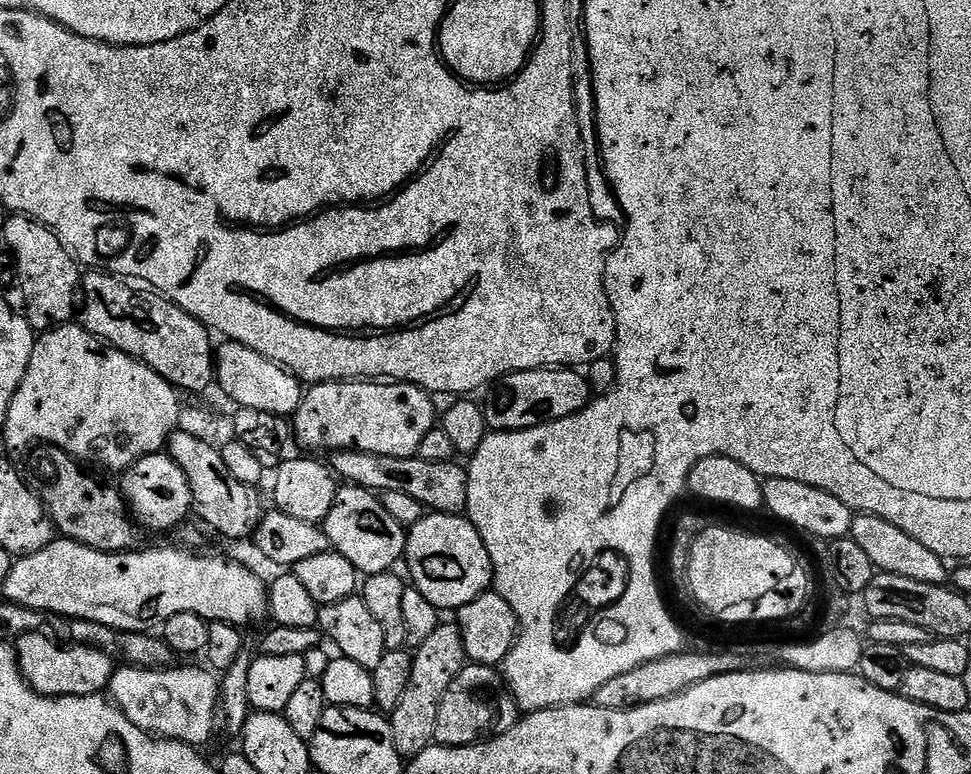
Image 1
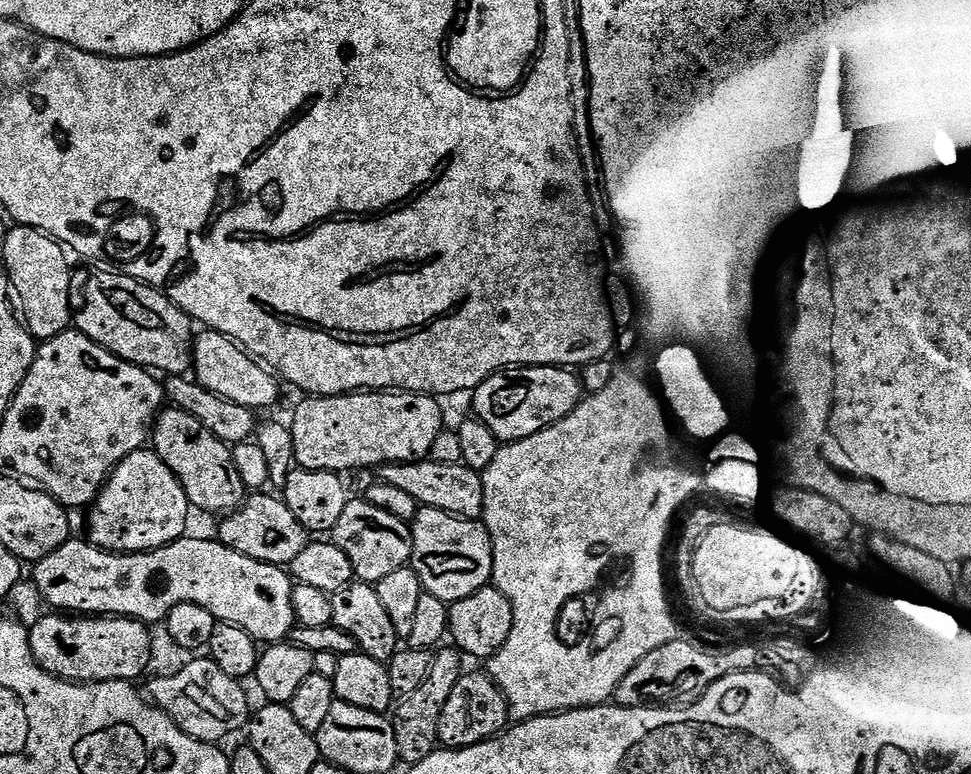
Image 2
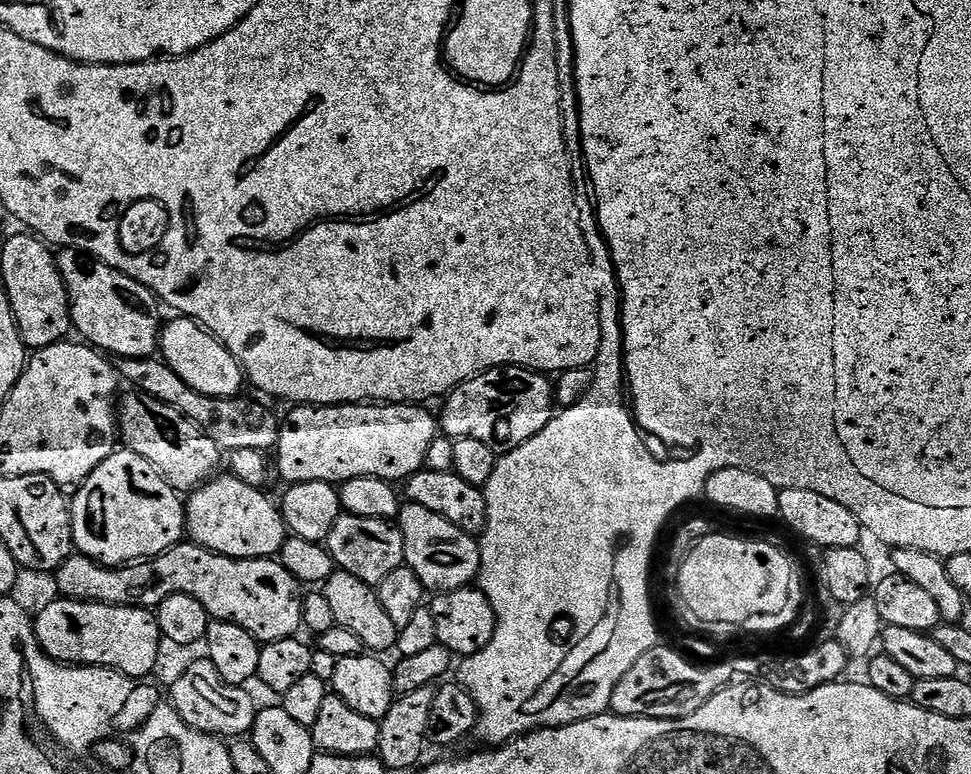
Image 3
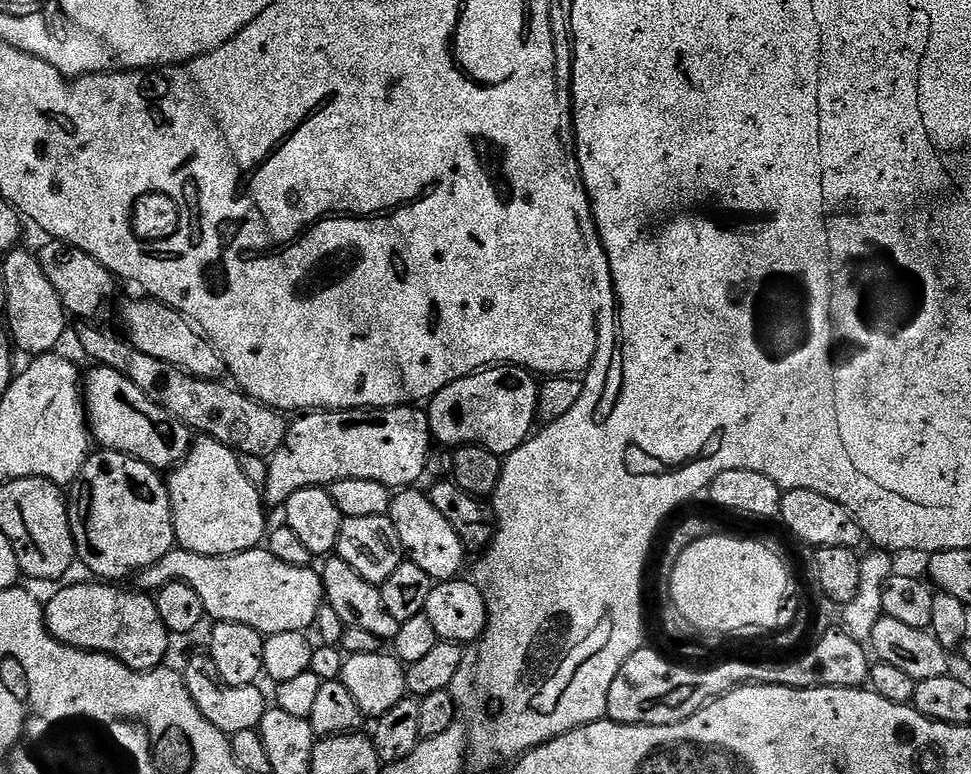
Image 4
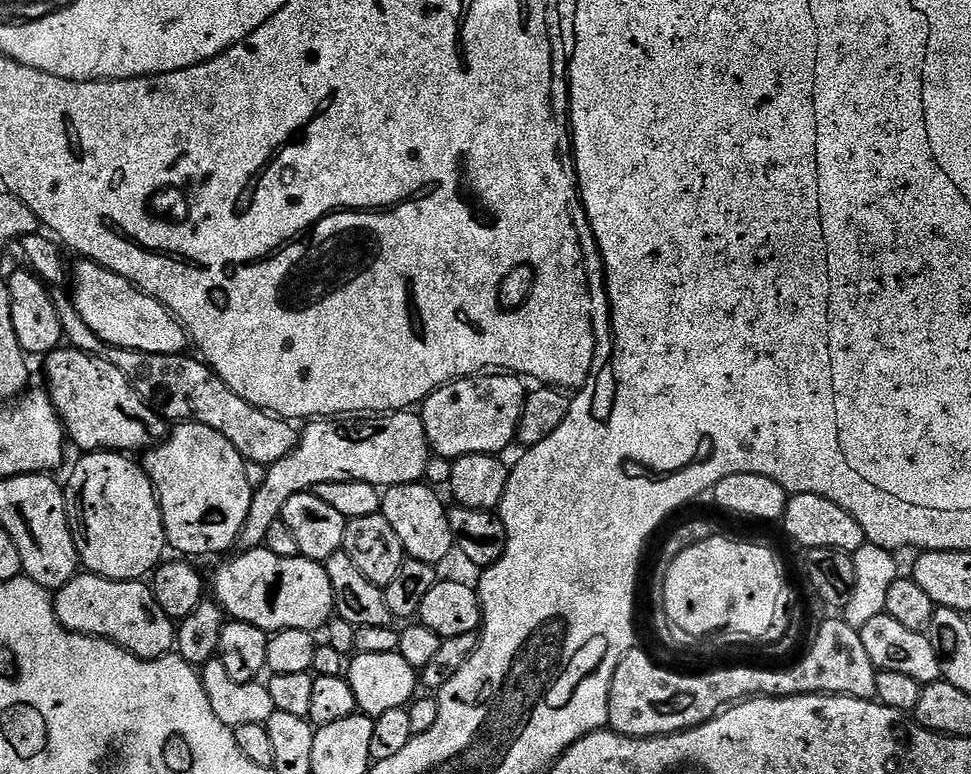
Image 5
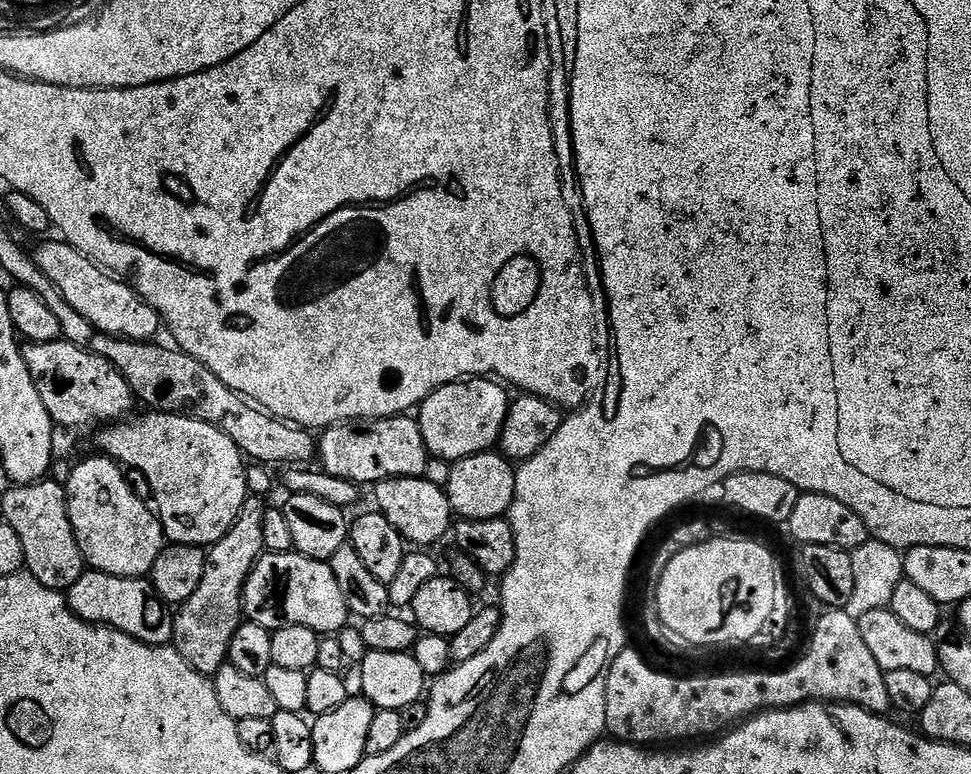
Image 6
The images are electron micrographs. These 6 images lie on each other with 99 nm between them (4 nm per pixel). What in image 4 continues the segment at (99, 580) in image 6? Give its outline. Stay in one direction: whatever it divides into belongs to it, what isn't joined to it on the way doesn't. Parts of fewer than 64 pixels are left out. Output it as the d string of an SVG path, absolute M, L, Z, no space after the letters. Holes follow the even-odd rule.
M92 582L96 584L68 584L65 583L63 586L65 588L60 588L57 590L56 593L53 594L52 597L49 598L49 600L46 600L46 603L44 604L44 621L46 622L46 626L48 627L48 633L55 638L58 642L62 642L66 646L70 646L71 648L81 648L82 650L86 650L87 652L105 652L108 656L113 656L116 660L121 660L124 665L128 668L132 668L135 672L149 672L152 668L158 668L161 667L165 663L164 655L168 652L168 639L170 639L170 633L168 631L168 627L162 622L162 618L158 618L158 606L156 605L155 599L151 595L145 594L139 590L131 590L132 592L127 592L126 589L120 588L124 586L117 586L115 583L112 582Z

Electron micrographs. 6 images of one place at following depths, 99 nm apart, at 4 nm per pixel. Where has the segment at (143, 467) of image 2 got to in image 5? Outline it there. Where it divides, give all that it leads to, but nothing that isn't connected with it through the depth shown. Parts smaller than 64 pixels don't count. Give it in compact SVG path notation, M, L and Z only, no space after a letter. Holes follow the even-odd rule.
M89 452L79 457L81 460L72 468L72 473L68 476L68 484L64 488L64 501L66 502L66 510L68 511L68 525L72 531L74 538L74 546L80 555L81 565L87 571L92 572L96 576L104 576L108 580L139 580L143 581L165 559L166 541L164 539L164 519L160 513L160 501L156 498L156 487L150 482L150 478L144 473L143 467L139 463L136 464L131 455L123 452Z

